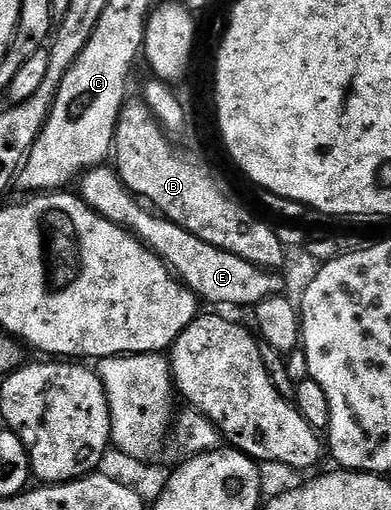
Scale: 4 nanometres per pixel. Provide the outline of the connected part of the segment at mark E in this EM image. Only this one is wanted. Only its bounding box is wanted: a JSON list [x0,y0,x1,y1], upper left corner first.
[79,167,285,305]

